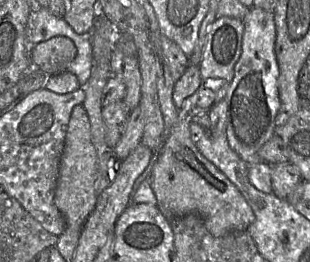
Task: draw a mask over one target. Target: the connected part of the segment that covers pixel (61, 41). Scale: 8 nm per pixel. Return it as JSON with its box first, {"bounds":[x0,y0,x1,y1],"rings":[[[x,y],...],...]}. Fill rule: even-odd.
{"bounds":[31,36,77,75],"rings":[[[56,36],[31,46],[33,67],[38,67],[48,75],[66,71],[77,53],[74,42],[65,36]]]}

